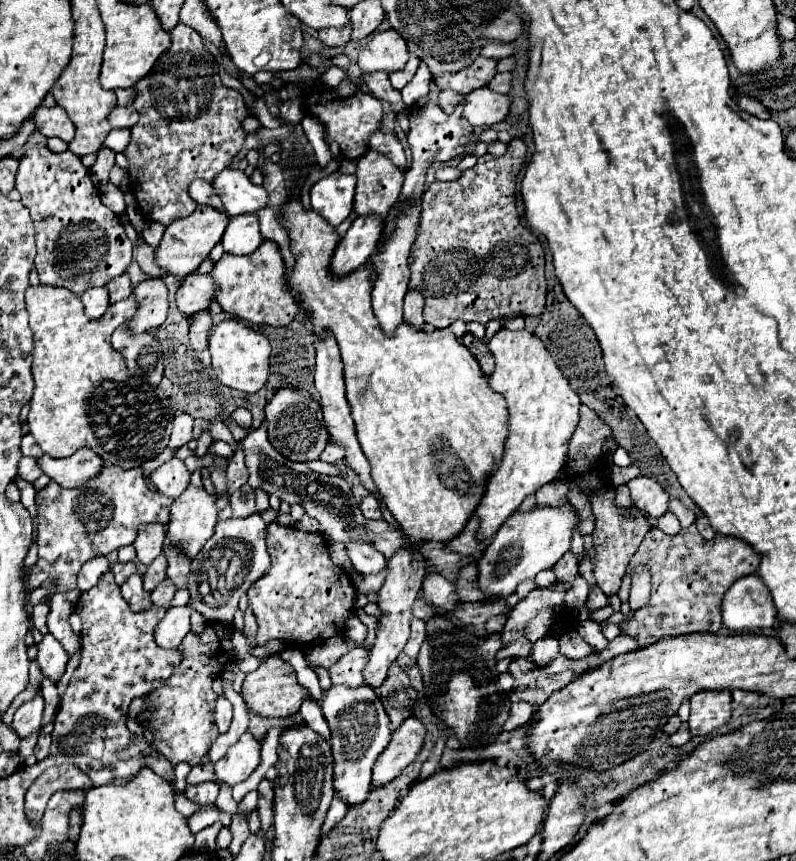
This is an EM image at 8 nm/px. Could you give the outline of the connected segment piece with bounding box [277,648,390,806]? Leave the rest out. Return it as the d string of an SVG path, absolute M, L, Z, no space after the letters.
M289 648L277 654L293 666L298 682L304 686L322 706L324 718L330 724L332 732L332 754L334 754L334 792L348 804L358 806L366 802L372 790L372 764L378 754L386 748L390 740L390 718L384 712L384 706L376 692L370 686L350 688L350 686L332 686L330 690L320 694L319 680L315 672L304 660L304 654L299 648Z

